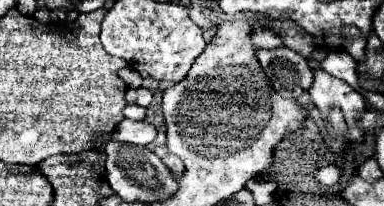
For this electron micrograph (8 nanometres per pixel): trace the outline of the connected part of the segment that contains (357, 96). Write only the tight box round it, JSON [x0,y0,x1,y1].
[309,69,365,141]

